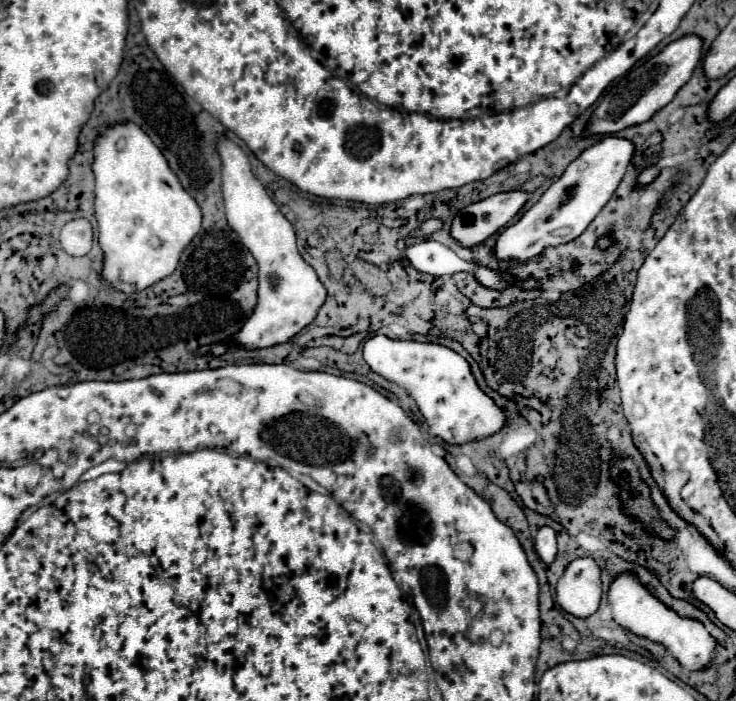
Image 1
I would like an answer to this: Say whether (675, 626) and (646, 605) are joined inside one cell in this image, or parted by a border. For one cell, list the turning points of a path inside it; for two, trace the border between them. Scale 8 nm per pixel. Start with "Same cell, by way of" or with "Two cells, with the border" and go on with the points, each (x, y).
Same cell, by way of (661, 617)

